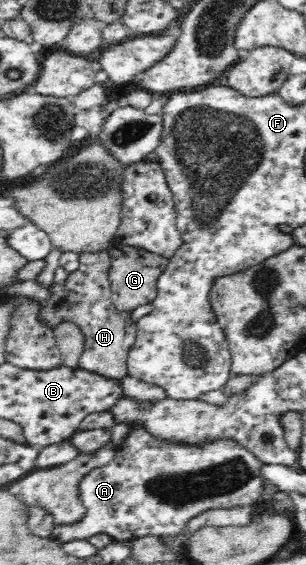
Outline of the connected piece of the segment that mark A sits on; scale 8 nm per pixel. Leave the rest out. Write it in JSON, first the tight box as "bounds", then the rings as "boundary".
{"bounds":[51,424,265,545],"boundary":[[[143,424],[131,426],[123,443],[116,447],[114,458],[80,479],[78,495],[86,509],[83,518],[74,525],[55,526],[51,540],[63,545],[71,540],[87,540],[95,534],[107,534],[115,542],[131,542],[145,536],[178,536],[187,530],[191,519],[208,509],[255,505],[265,491],[261,466],[261,460],[253,452],[233,439],[181,444],[155,438]]]}

